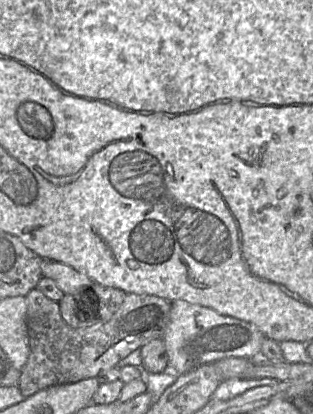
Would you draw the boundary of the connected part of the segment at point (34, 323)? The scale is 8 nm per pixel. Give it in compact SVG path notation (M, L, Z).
M38 288L27 294L26 303L30 354L18 382L18 388L26 398L48 387L96 377L101 371L116 367L120 360L134 350L140 349L151 340L162 338L170 321L171 309L171 302L164 298L128 293L109 321L86 328L74 328L62 318L59 303L46 297Z

